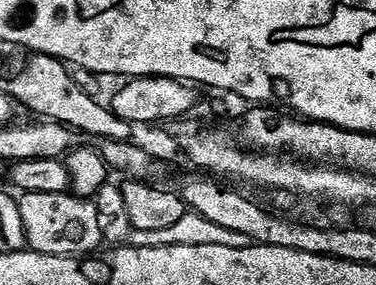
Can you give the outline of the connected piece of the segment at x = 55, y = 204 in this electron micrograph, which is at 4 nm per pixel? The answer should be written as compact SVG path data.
M36 192L22 194L17 199L17 204L20 220L24 220L27 247L37 254L51 254L61 258L90 256L102 242L102 218L91 199L77 198L73 192Z

